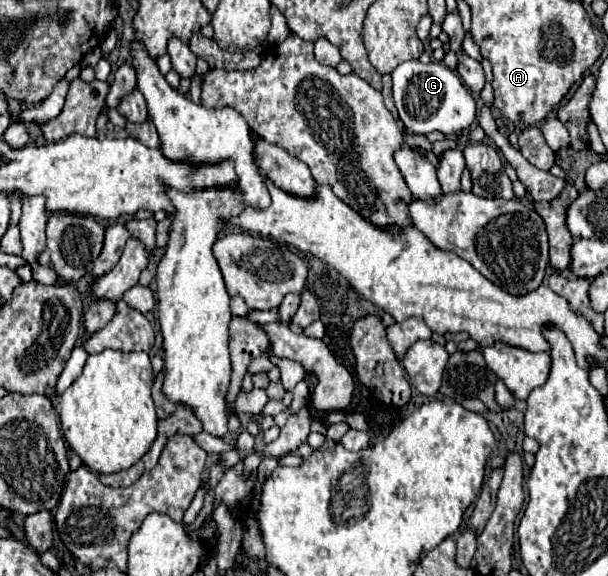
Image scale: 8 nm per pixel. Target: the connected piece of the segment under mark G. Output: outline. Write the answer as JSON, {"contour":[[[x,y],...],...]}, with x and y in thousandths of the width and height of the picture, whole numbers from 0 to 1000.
{"contour":[[[664,106],[645,123],[648,144],[648,179],[658,196],[661,214],[678,224],[684,234],[707,227],[724,227],[730,234],[766,227],[783,207],[783,179],[760,144],[750,123],[737,120],[730,109],[707,106],[704,113],[691,106]]]}

